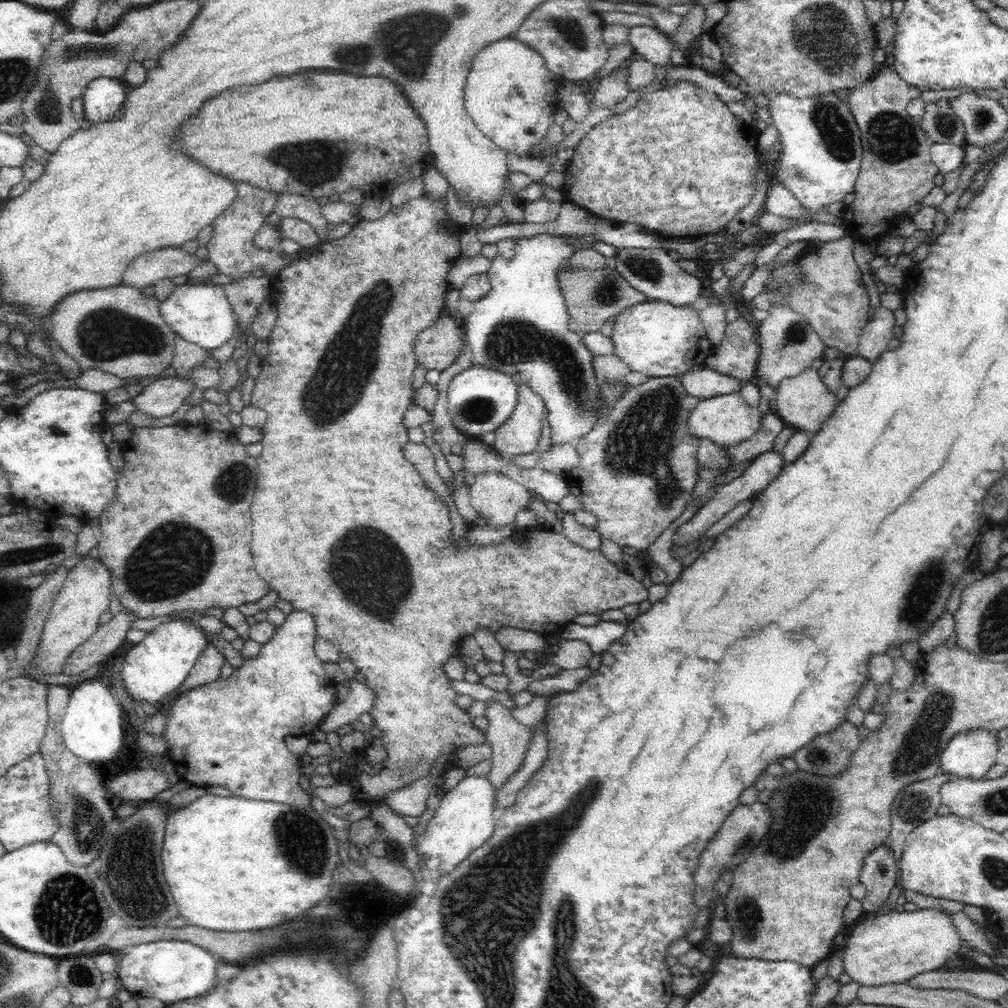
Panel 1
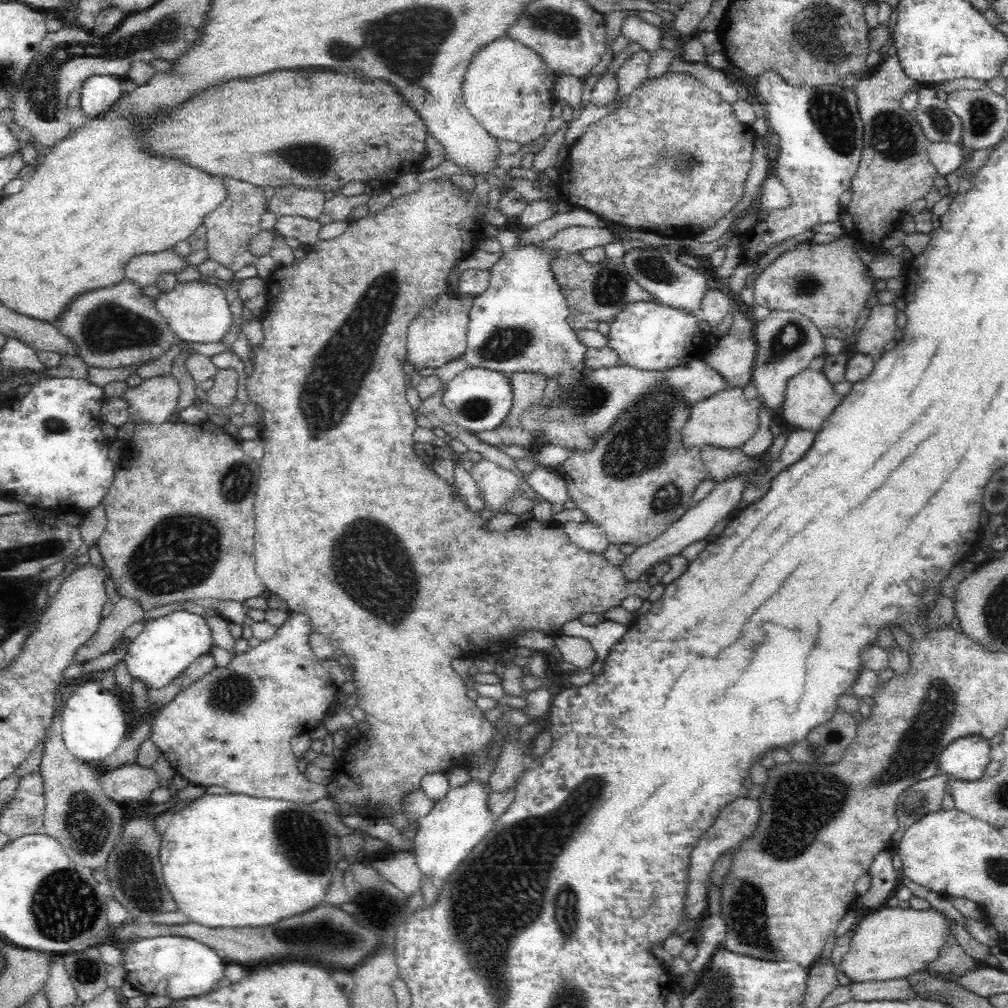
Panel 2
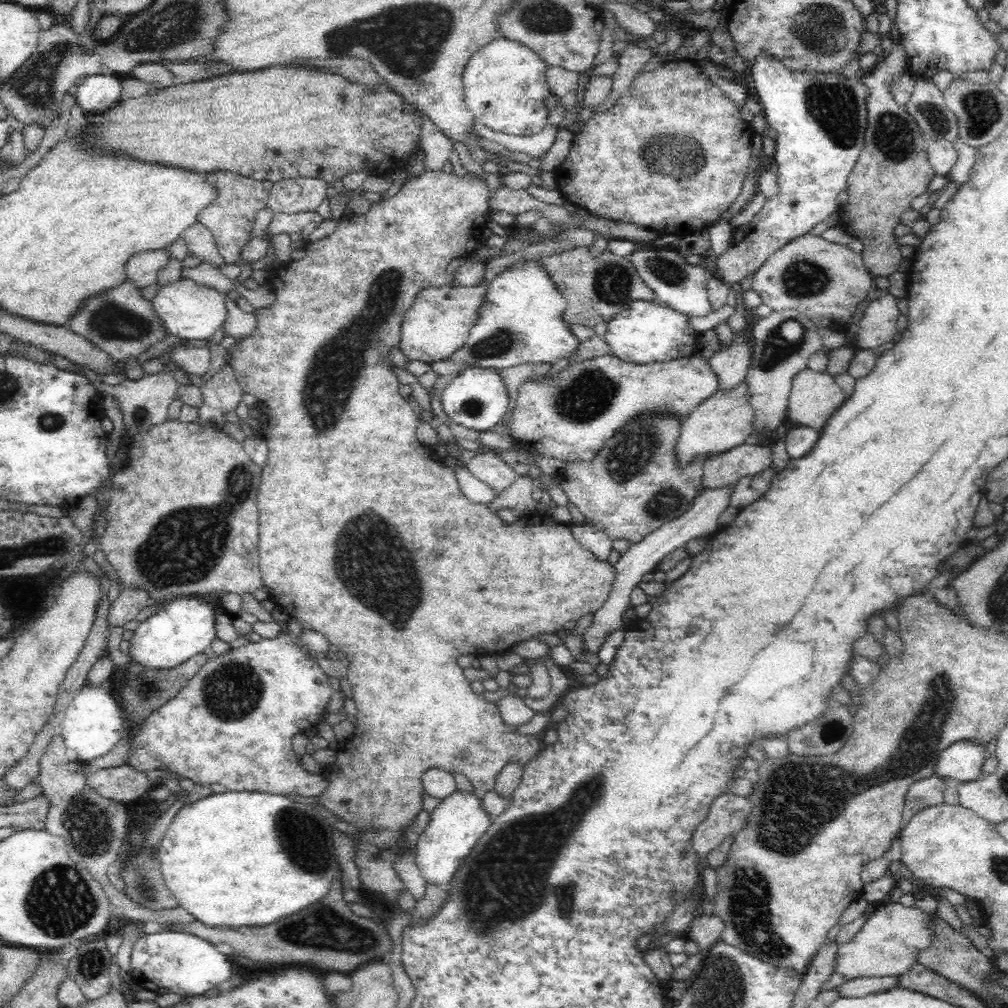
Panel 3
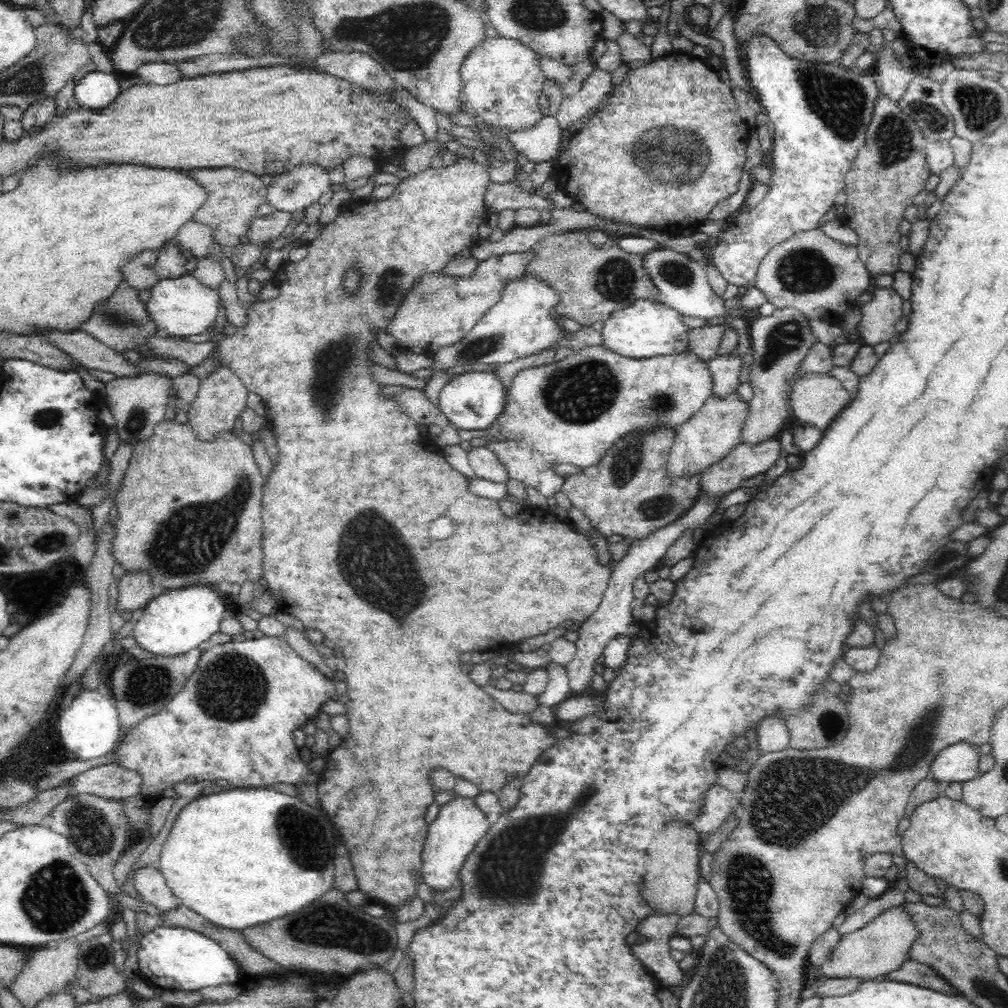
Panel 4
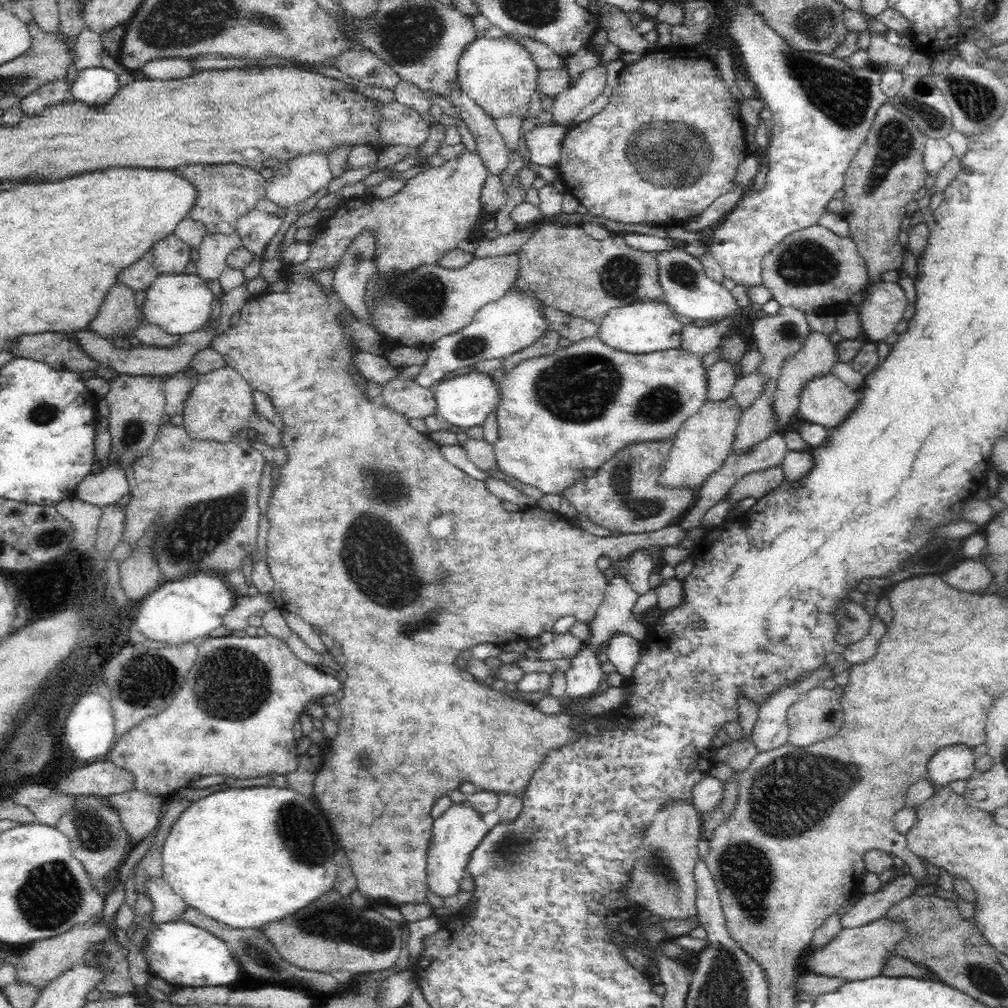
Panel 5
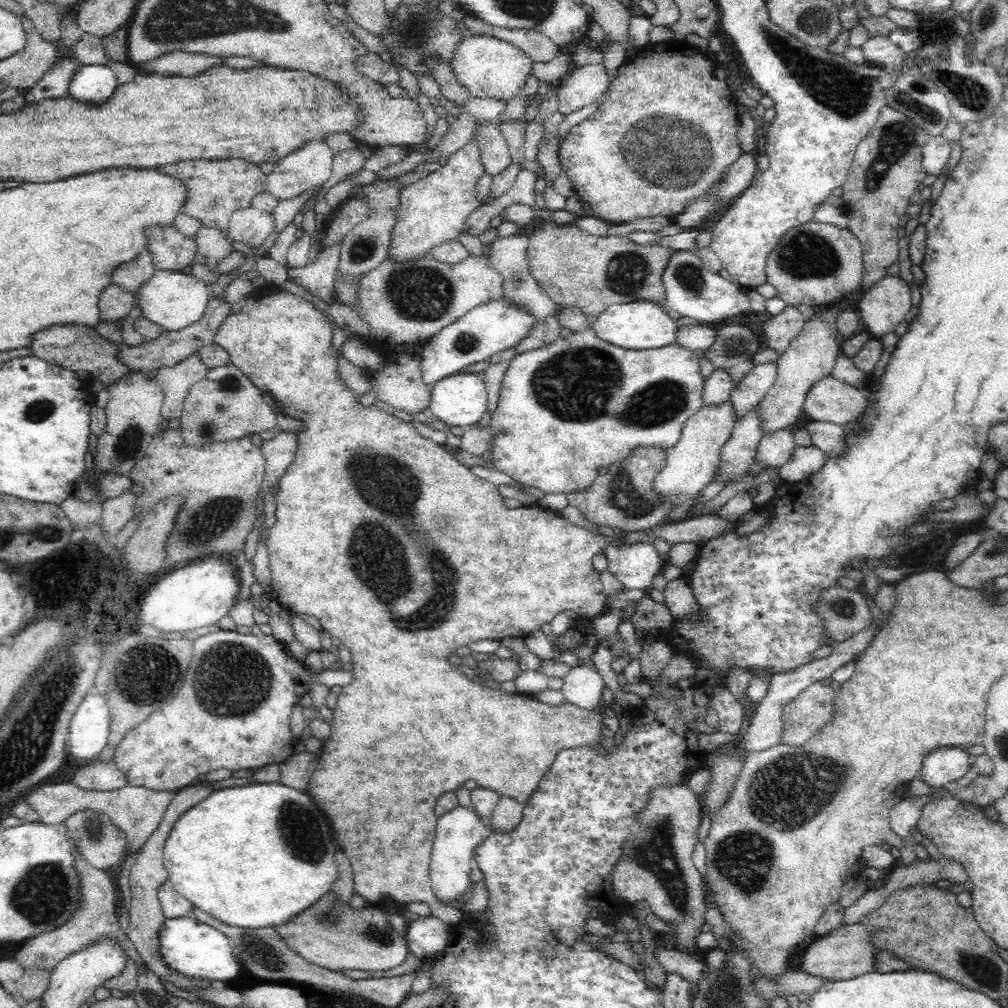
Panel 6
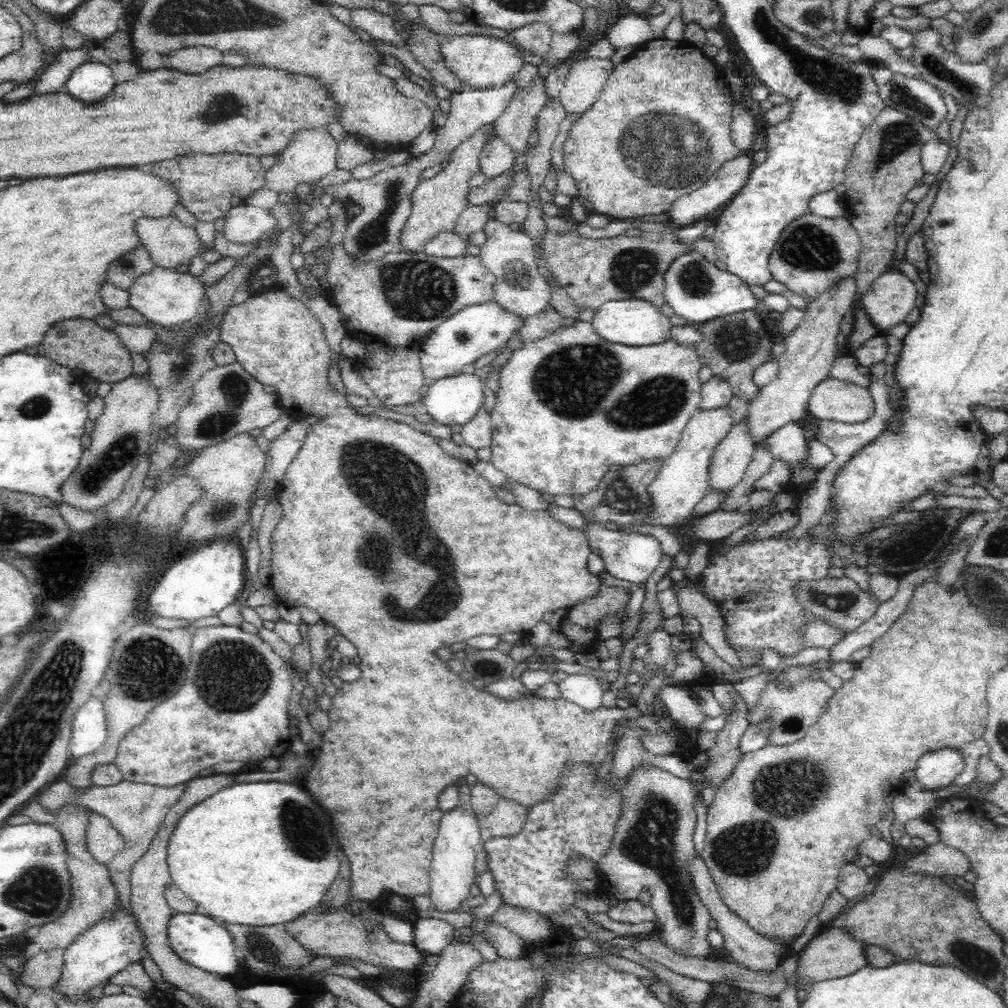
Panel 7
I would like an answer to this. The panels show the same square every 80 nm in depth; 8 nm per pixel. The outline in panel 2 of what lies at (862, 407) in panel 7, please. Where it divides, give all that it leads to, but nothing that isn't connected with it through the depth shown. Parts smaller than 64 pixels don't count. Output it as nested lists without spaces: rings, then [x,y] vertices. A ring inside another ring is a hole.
[[[808,367],[789,381],[786,401],[781,410],[781,415],[788,424],[817,434],[832,411],[842,403],[843,398],[844,396],[836,391],[833,382],[827,376],[812,371]]]

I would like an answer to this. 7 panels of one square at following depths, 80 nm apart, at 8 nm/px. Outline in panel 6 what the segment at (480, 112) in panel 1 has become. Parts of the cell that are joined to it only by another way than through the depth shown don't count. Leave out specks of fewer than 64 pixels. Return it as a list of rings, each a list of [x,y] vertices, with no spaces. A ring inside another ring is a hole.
[[[494,36],[462,37],[451,52],[449,66],[460,83],[464,84],[472,95],[482,97],[504,97],[512,100],[520,88],[526,84],[526,78],[532,74],[532,60],[525,52]]]

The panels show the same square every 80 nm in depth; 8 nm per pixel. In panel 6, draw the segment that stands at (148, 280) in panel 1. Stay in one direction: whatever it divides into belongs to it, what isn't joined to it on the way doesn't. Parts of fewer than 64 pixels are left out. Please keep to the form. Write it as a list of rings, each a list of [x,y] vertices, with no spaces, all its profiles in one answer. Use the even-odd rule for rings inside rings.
[[[146,248],[133,259],[121,262],[111,274],[111,282],[128,292],[134,292],[140,283],[147,281],[155,271],[155,266]]]

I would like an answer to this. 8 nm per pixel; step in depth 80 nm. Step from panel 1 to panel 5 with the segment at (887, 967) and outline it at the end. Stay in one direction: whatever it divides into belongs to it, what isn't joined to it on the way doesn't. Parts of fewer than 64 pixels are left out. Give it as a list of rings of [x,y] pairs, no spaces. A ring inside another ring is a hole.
[[[884,918],[856,928],[843,928],[821,947],[812,948],[812,952],[806,958],[806,968],[809,973],[842,978],[844,981],[874,978],[874,976],[881,975],[885,958],[893,954],[891,948],[902,934],[904,930],[900,923]]]

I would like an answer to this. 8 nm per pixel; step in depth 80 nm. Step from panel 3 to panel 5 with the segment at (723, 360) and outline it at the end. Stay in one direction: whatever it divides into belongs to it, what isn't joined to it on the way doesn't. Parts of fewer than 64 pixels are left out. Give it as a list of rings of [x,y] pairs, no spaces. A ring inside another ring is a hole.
[[[718,361],[706,371],[706,401],[723,402],[731,398],[736,384],[736,373],[730,364]]]

